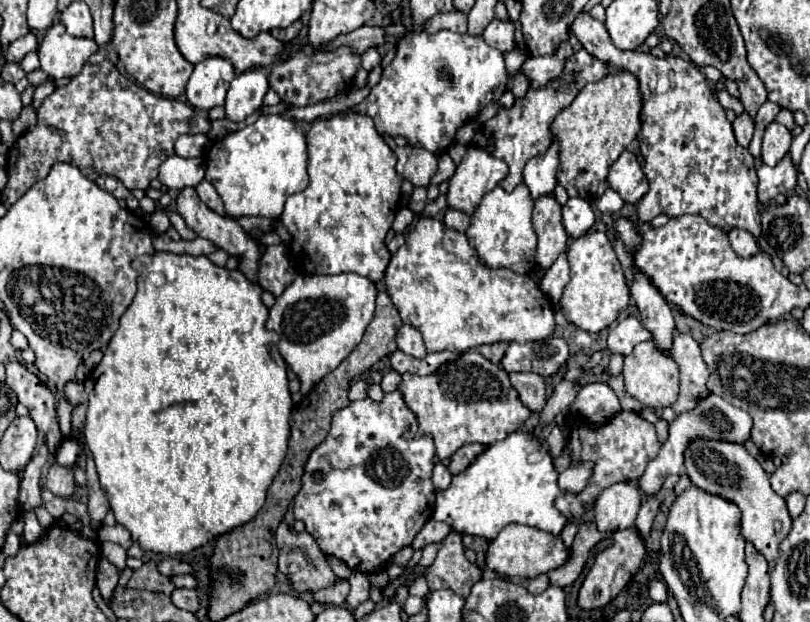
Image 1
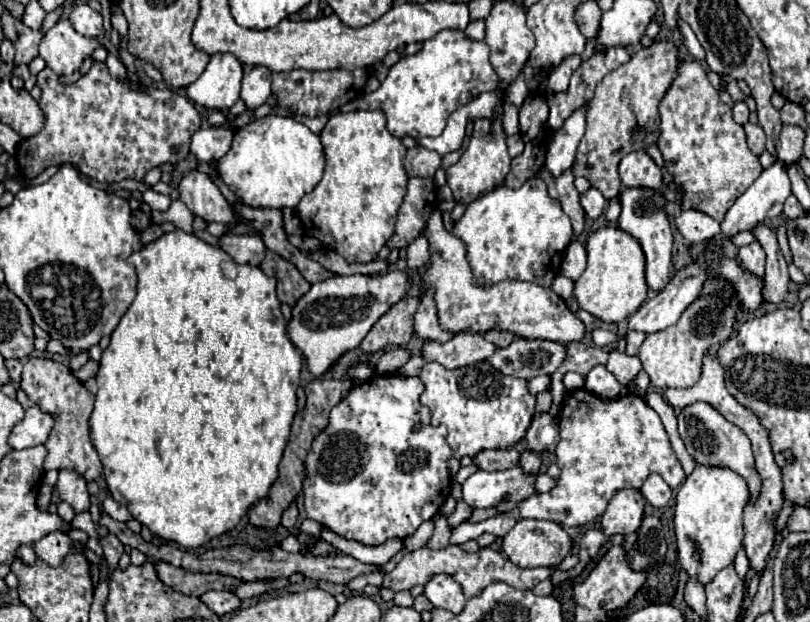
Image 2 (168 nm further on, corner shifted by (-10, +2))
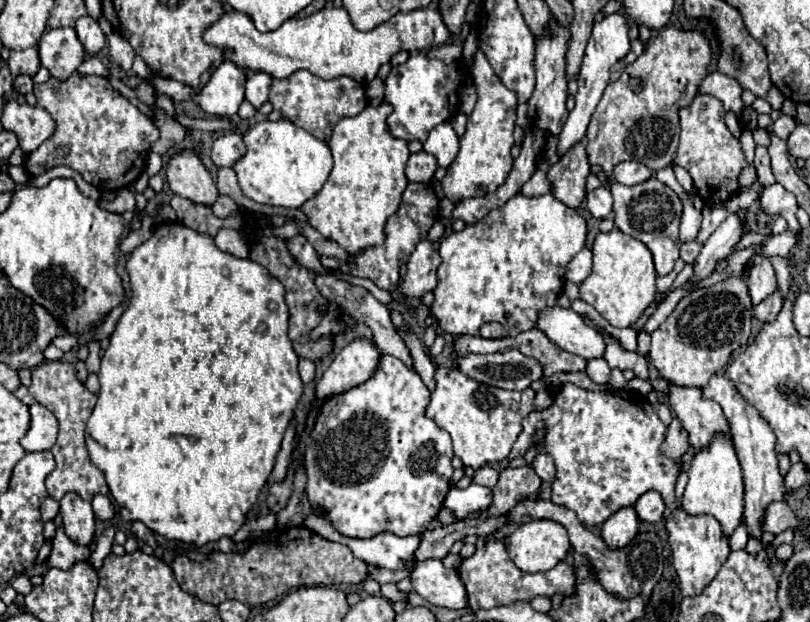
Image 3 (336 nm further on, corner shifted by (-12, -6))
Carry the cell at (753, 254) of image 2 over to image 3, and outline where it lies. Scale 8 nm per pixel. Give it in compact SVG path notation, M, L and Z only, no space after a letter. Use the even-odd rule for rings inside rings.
M752 256L748 266L746 266L746 276L748 276L748 290L752 304L760 304L764 296L772 294L776 290L776 276L774 268L764 256Z

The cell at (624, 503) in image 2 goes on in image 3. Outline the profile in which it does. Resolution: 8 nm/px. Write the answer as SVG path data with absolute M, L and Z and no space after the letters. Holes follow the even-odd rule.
M632 506L620 508L602 524L602 540L610 548L624 548L638 534L638 514Z

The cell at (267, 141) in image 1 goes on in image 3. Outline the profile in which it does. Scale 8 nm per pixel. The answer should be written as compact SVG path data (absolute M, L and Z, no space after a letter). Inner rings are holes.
M280 120L280 122L260 122L254 128L250 128L244 134L244 144L246 144L246 154L236 160L234 172L238 174L238 184L242 188L242 194L248 196L250 200L266 206L282 206L282 208L300 208L306 200L310 200L328 180L330 170L332 170L332 154L326 142L314 138L306 130L298 128L290 120Z

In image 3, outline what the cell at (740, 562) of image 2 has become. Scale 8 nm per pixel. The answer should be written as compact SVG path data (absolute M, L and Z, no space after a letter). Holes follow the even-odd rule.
M740 524L740 528L736 528L736 532L730 536L730 550L744 550L746 542L748 542L748 532L744 528L744 524Z

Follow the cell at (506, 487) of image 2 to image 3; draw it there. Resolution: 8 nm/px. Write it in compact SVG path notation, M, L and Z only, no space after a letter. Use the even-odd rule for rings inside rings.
M470 484L466 490L452 488L444 500L444 506L450 508L456 518L464 518L470 512L486 510L490 504L492 504L492 490L478 484Z

